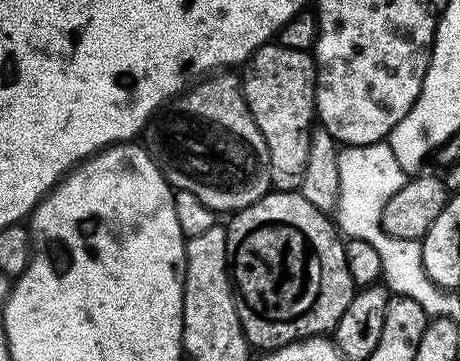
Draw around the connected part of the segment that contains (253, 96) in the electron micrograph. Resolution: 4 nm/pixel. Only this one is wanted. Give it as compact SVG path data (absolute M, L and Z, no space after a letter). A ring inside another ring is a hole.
M277 40L258 46L247 59L241 81L245 104L269 148L271 184L275 190L298 191L309 163L310 140L317 122L315 89L319 70L311 50L285 48Z

